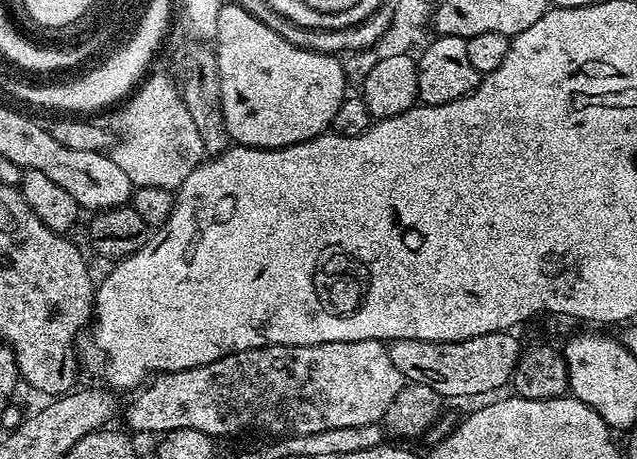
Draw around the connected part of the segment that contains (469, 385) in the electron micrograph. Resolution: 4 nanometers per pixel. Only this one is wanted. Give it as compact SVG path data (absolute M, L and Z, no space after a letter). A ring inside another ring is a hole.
M496 331L463 341L427 341L426 339L390 339L389 356L395 369L411 383L427 385L446 400L464 395L485 395L497 391L513 378L523 346L509 331Z

